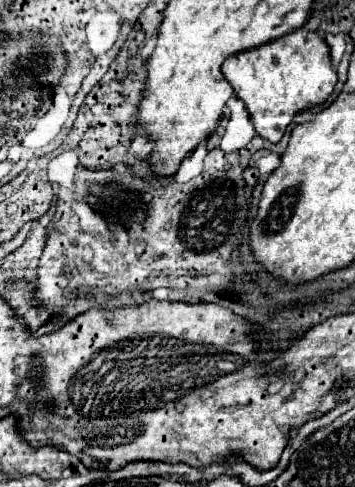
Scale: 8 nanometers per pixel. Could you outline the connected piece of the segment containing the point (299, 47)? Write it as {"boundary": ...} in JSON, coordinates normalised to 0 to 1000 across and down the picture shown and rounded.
{"boundary":[[[839,57],[732,99],[648,115],[625,131],[625,152],[654,172],[665,201],[693,214],[727,279],[766,296],[794,287],[839,230],[913,214],[952,164],[918,86],[862,57]]]}

